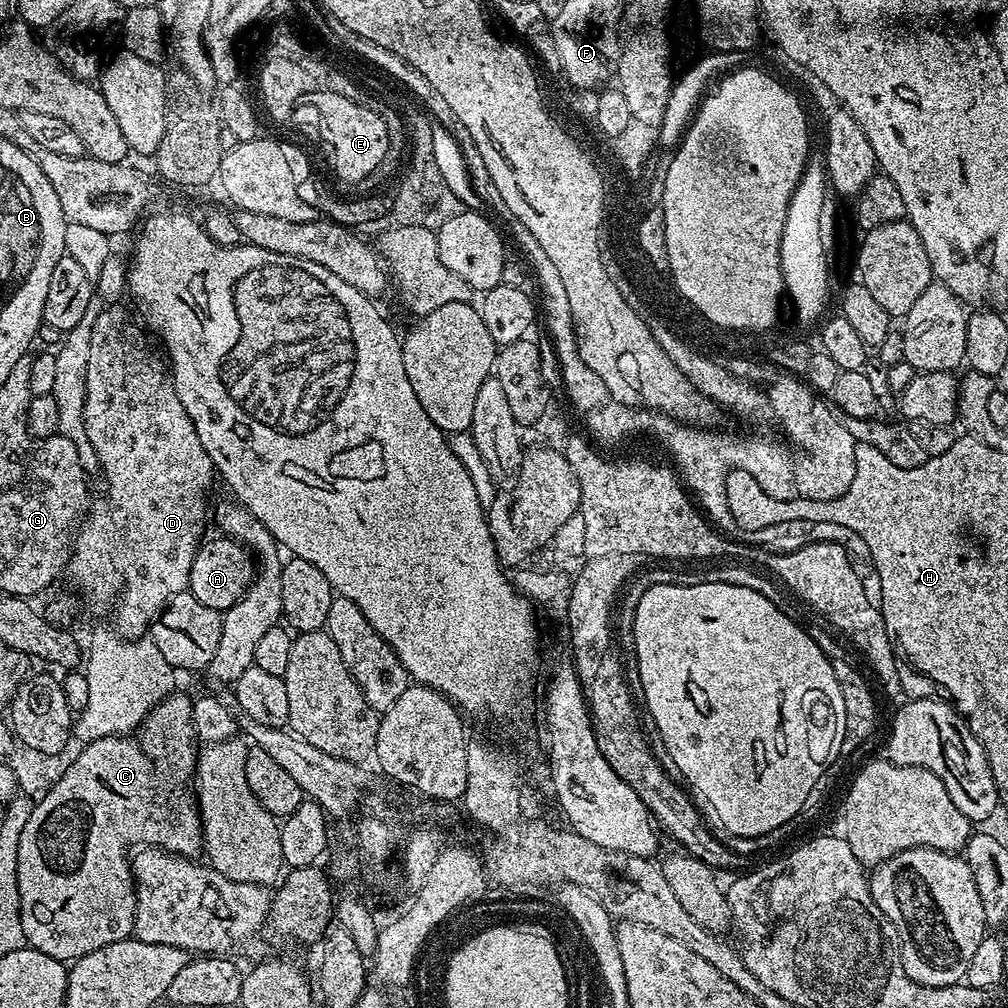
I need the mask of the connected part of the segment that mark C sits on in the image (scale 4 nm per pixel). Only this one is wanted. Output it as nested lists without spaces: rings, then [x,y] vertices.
[[[173,694],[167,696],[161,704],[149,711],[148,717],[138,729],[138,735],[104,736],[100,740],[85,743],[84,749],[71,761],[67,761],[62,778],[54,782],[54,786],[44,797],[35,801],[30,818],[26,821],[18,838],[18,862],[16,877],[18,878],[18,898],[20,899],[20,917],[27,947],[38,950],[42,954],[50,954],[50,958],[74,962],[86,954],[94,954],[94,950],[102,950],[102,946],[110,946],[112,942],[122,942],[133,935],[136,926],[136,883],[132,881],[130,849],[133,846],[151,846],[163,848],[165,852],[175,852],[177,856],[189,858],[199,857],[204,848],[204,826],[201,809],[198,807],[198,796],[188,783],[193,783],[194,773],[198,768],[198,752],[192,749],[194,731],[192,727],[193,697]]]

